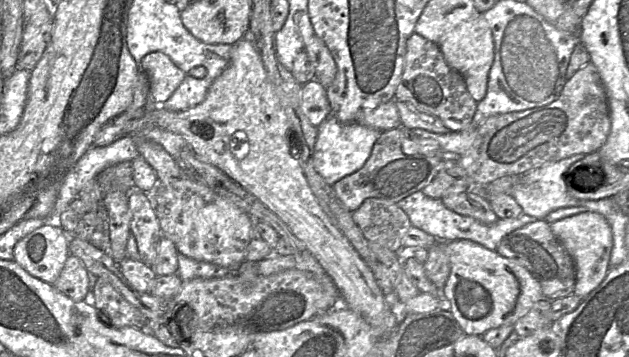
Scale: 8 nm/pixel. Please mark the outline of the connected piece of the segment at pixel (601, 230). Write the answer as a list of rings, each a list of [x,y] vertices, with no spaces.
[[[592,211],[563,218],[549,226],[575,263],[576,284],[573,294],[585,298],[609,272],[613,247],[611,226],[603,215]]]

